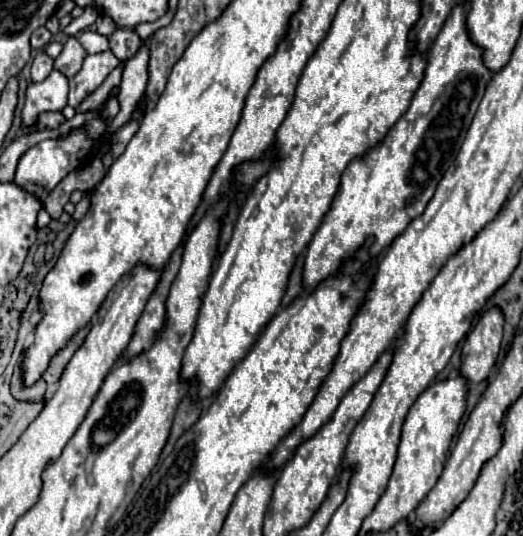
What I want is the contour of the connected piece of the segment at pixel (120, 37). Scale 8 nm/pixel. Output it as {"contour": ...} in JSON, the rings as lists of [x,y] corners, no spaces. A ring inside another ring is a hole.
{"contour":[[[117,28],[111,36],[109,36],[109,50],[119,58],[119,60],[127,60],[133,58],[137,54],[141,46],[141,38],[131,30],[131,28]]]}

